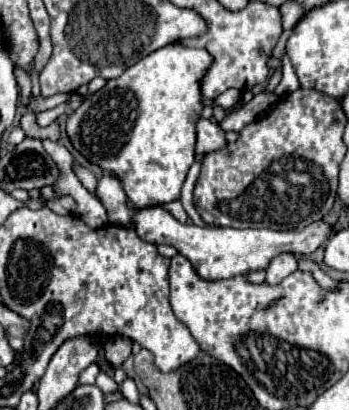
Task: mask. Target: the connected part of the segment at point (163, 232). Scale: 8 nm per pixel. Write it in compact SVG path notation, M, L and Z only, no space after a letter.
M147 207L135 211L135 231L143 241L147 243L165 243L173 245L181 255L185 255L191 265L195 267L197 275L205 281L219 281L229 279L235 275L247 275L251 271L267 269L271 259L275 259L281 253L291 255L311 255L315 249L327 245L333 233L333 225L321 221L309 223L303 229L291 229L291 231L273 231L273 229L233 229L233 227L197 227L197 225L185 225L175 221L171 213L167 213L163 207Z

